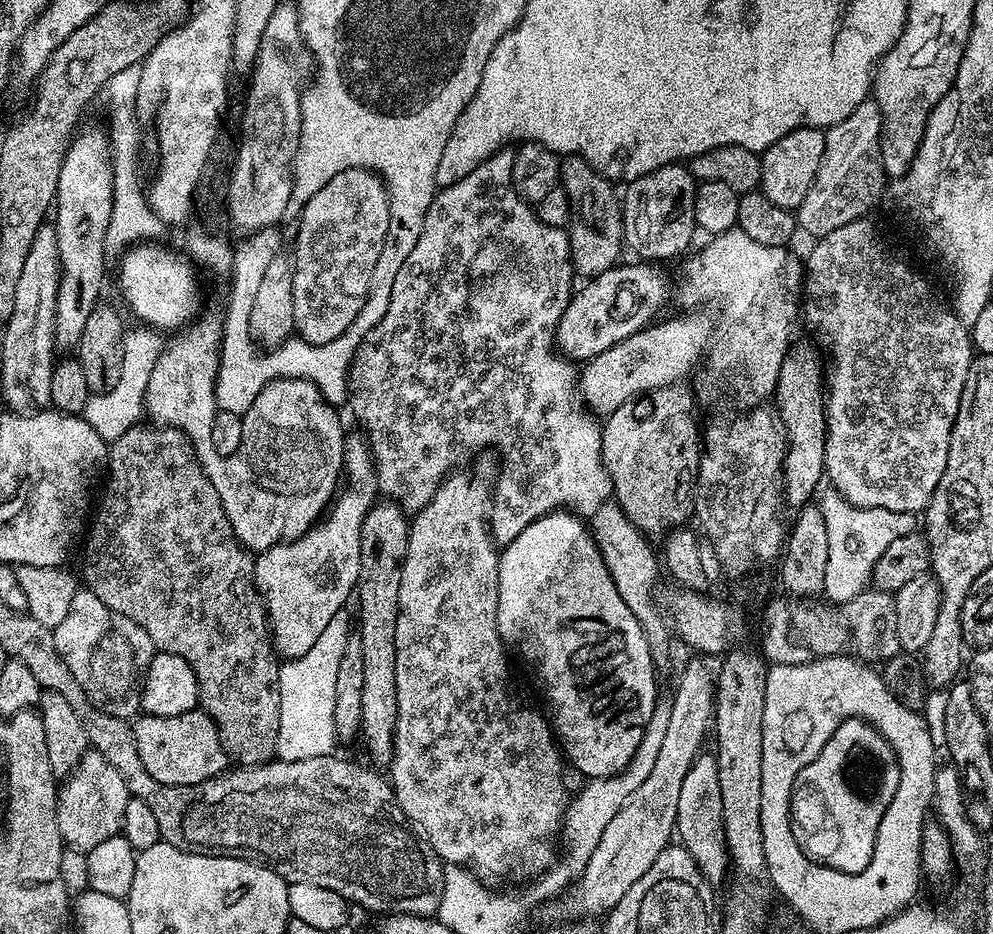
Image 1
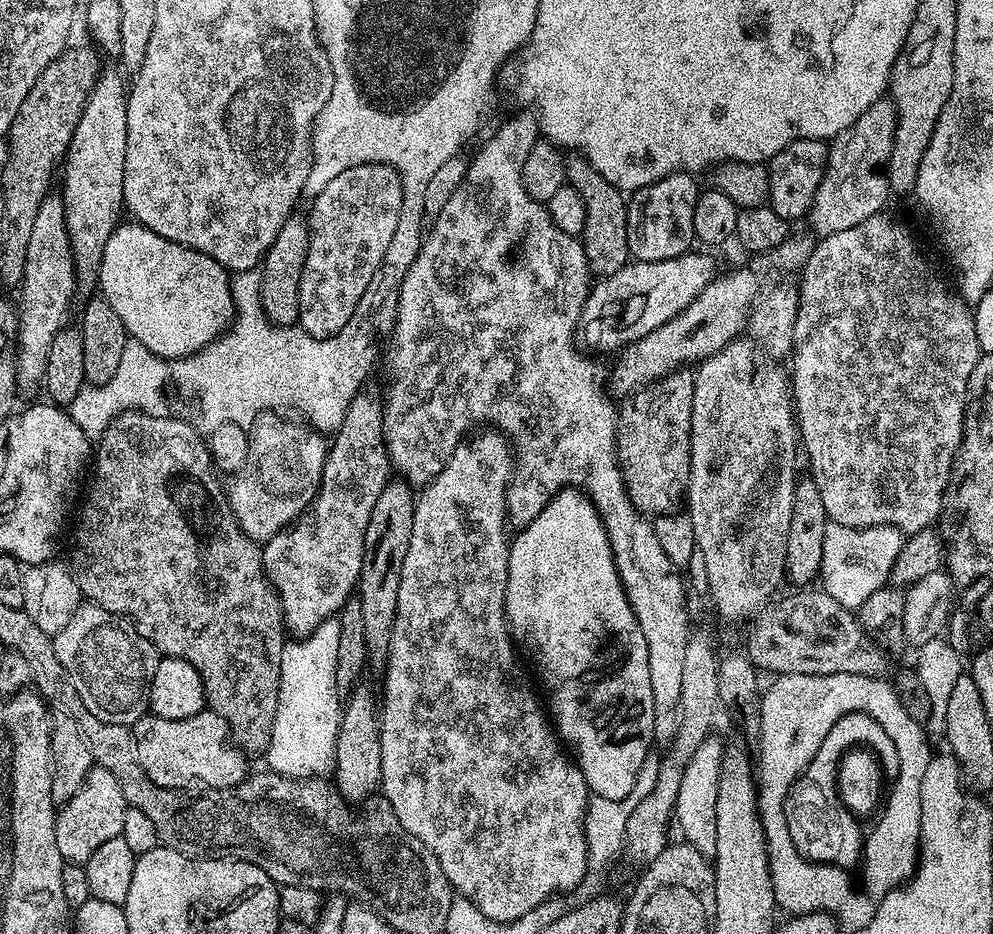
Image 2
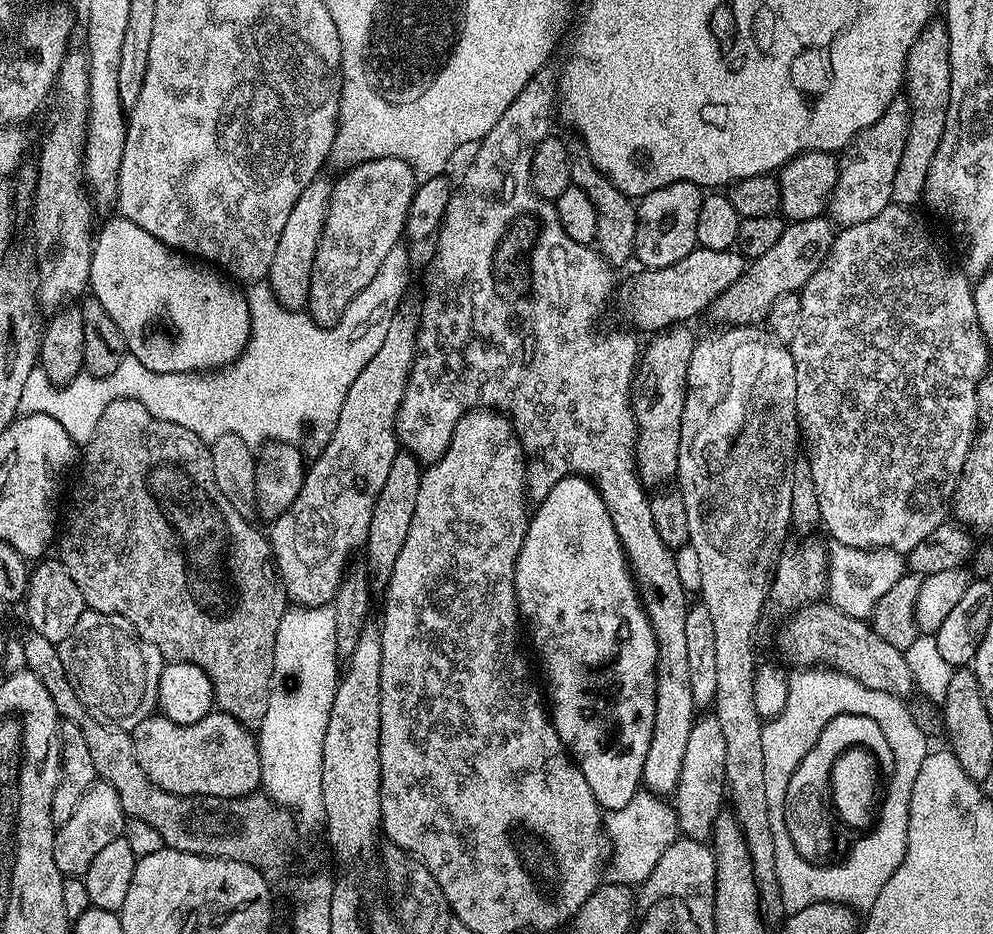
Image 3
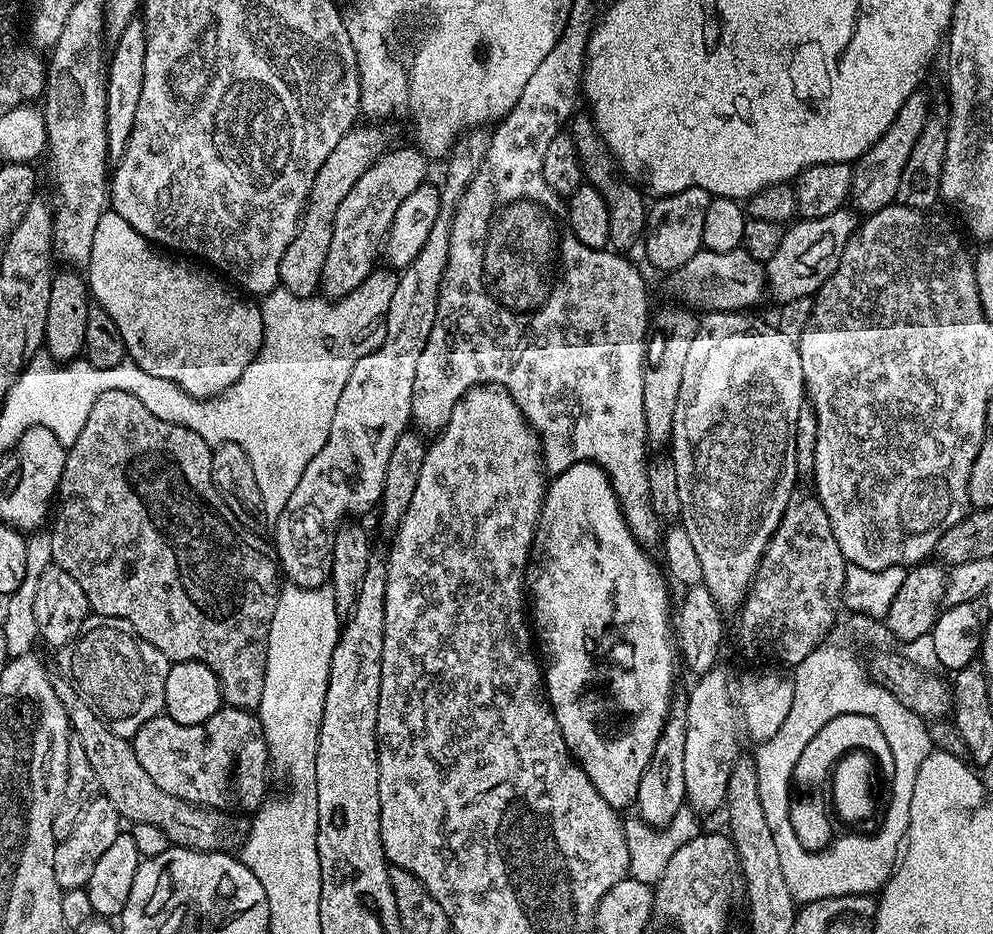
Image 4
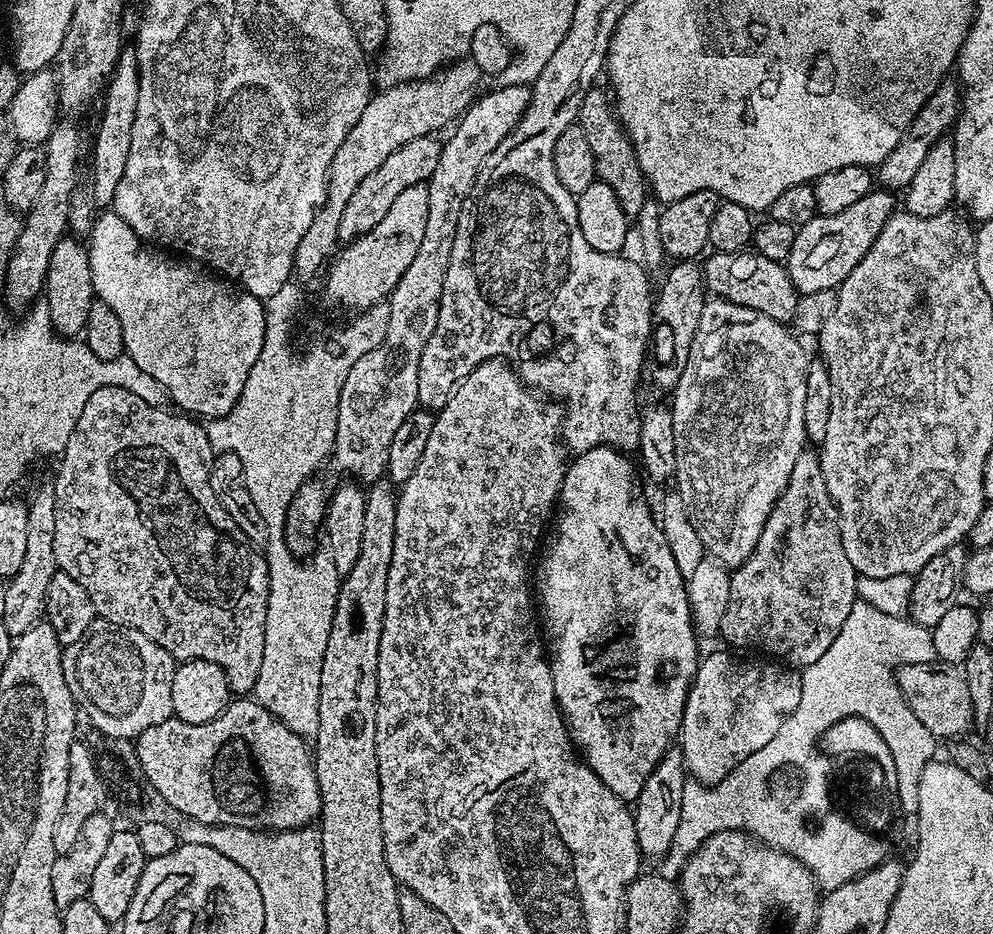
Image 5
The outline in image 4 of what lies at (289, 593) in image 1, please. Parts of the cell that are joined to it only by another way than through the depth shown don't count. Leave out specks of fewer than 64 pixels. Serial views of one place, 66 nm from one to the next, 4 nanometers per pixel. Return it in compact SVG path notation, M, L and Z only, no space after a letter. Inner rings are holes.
M469 130L452 145L452 151L446 157L448 165L444 168L444 181L439 181L438 184L440 190L438 218L434 218L434 226L426 237L426 244L422 246L422 250L418 250L418 258L414 258L414 262L410 262L408 267L399 273L394 298L390 298L384 340L354 366L354 371L350 374L350 382L346 382L342 390L342 398L338 398L338 410L334 410L334 422L330 422L330 438L326 438L326 446L322 446L322 450L314 454L302 478L298 478L298 486L294 486L290 498L284 503L284 509L275 517L275 559L283 575L299 588L323 588L329 583L332 575L332 547L338 529L349 518L360 518L356 516L370 511L371 508L373 511L374 506L380 503L382 486L386 482L386 465L390 462L390 450L394 450L394 442L410 424L412 391L418 370L418 358L434 324L436 302L450 254L452 215L456 212L462 194L468 189L474 174L486 158L489 139L487 131Z

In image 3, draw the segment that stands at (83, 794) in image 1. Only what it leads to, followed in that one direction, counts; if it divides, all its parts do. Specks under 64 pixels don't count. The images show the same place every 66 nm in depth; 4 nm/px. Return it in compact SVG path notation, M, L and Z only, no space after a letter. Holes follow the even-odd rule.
M97 782L88 787L86 794L78 802L74 814L70 814L70 819L56 829L54 862L58 866L58 870L68 878L83 877L90 862L94 862L95 856L109 842L123 837L125 819L122 802L118 802L118 794L114 790L114 786Z

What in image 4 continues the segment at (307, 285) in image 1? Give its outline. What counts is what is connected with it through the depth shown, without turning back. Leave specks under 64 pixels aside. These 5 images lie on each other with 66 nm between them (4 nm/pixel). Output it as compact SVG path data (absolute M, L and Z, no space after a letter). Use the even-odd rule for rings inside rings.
M412 147L413 149L394 148L385 151L384 155L377 158L368 167L366 174L362 174L362 178L358 178L358 182L354 182L354 186L350 186L350 194L346 194L346 198L342 198L342 206L338 206L338 214L334 214L332 233L330 234L330 250L326 254L326 266L322 266L322 278L320 279L320 288L329 301L335 302L343 299L344 296L349 296L373 272L375 264L372 263L376 260L376 252L378 256L390 226L394 222L394 214L398 214L398 206L402 206L402 202L410 194L414 194L414 190L418 190L420 184L425 183L427 176L424 175L428 172L429 157L415 147Z

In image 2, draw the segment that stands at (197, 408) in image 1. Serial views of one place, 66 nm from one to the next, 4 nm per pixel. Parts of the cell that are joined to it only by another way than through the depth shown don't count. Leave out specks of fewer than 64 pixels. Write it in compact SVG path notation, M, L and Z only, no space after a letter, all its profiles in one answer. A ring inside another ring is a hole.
M274 412L257 416L251 425L256 429L256 440L248 440L246 462L227 479L229 482L226 482L224 489L228 504L239 522L240 529L256 543L267 543L270 537L294 524L297 517L312 503L320 488L328 442L323 433L301 421L298 422L284 420L280 414Z

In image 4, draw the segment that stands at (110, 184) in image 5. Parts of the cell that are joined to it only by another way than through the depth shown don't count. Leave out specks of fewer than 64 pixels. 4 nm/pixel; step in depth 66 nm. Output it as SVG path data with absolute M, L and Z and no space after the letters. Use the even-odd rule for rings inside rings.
M135 18L115 40L107 61L108 85L106 86L106 146L109 161L119 162L124 157L130 134L134 130L134 114L138 114L138 98L142 94L142 81L146 78L146 30L144 21Z

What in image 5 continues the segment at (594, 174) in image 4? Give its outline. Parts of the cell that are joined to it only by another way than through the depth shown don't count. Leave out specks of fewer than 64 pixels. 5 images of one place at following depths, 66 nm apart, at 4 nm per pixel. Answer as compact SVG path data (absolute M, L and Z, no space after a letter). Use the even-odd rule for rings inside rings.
M599 90L588 92L576 119L582 134L586 136L587 145L590 146L590 154L594 156L596 179L606 182L606 186L614 190L620 203L620 211L625 217L636 218L646 201L646 181L640 163L636 160L636 152L624 133L624 127L620 125L620 119L616 117L613 101L609 97L607 100Z

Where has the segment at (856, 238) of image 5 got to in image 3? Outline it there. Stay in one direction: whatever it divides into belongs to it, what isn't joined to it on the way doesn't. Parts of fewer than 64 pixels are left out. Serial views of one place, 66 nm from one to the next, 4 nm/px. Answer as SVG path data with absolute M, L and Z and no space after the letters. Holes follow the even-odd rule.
M824 216L789 223L775 246L767 254L762 254L762 258L751 261L745 267L743 276L738 278L738 282L734 282L734 286L727 288L715 300L710 316L713 316L720 326L763 325L775 300L780 300L791 292L792 295L799 293L800 289L806 286L806 282L810 282L810 278L820 269L826 254L831 250L833 239L833 221Z

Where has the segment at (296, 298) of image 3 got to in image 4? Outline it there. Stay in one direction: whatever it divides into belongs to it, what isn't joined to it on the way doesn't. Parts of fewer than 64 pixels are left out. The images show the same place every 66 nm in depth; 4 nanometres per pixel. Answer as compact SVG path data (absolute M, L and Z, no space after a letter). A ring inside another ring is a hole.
M360 127L349 128L342 142L338 142L334 150L330 150L330 158L322 162L322 170L318 170L314 178L314 186L310 190L308 200L304 203L304 213L300 216L297 232L282 254L279 283L283 291L289 292L291 296L306 300L317 295L322 278L322 266L326 266L326 254L330 250L334 214L338 214L338 206L342 206L342 198L350 194L350 186L354 186L354 182L358 182L358 178L362 178L362 174L366 174L368 167L384 155L389 147L382 129Z

